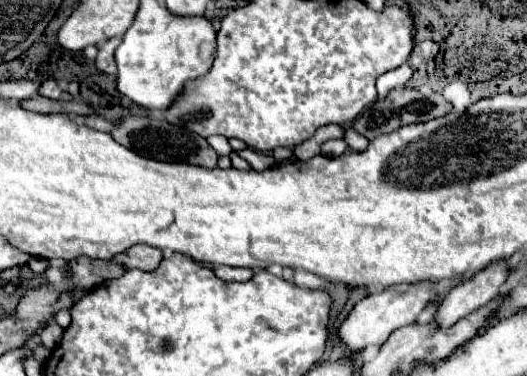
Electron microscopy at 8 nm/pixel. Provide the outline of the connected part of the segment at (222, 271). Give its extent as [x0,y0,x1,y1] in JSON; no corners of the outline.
[213,265,253,281]

